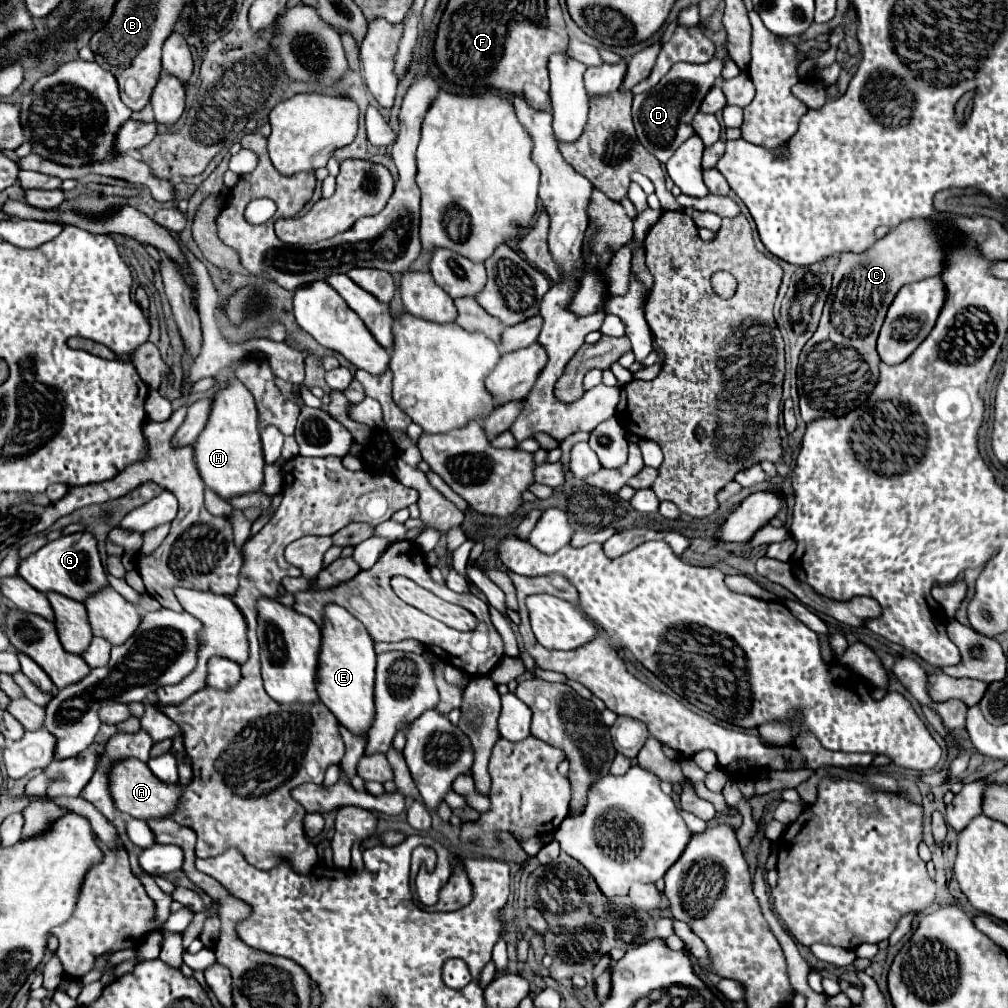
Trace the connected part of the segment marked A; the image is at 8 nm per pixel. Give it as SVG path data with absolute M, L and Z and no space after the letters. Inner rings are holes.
M132 757L126 761L118 761L118 765L114 765L110 789L112 789L116 807L122 813L126 813L134 819L142 819L142 821L172 817L178 811L178 803L180 803L180 797L184 791L184 787L180 783L160 781L146 763L142 763L140 759L132 759Z

